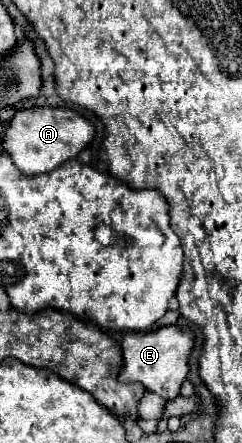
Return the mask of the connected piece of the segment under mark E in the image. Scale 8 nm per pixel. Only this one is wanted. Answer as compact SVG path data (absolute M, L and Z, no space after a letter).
M176 325L160 327L156 331L144 331L144 333L126 333L122 337L122 353L124 353L124 365L120 369L118 379L124 383L138 381L148 391L164 397L164 399L176 399L180 395L180 387L186 381L188 375L188 357L194 347L194 335L190 331L182 331Z

